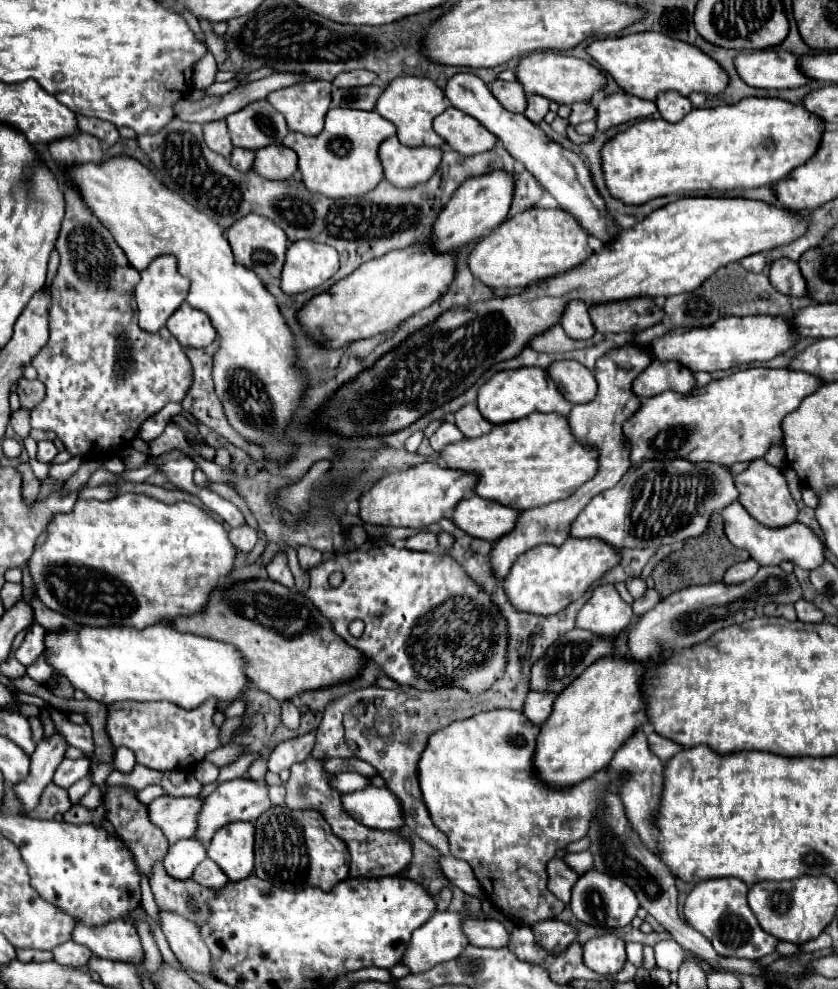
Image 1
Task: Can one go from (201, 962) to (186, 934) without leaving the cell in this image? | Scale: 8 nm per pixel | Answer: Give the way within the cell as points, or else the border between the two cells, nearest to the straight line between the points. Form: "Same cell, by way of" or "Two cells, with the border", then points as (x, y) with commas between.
Same cell, by way of (186, 945)

